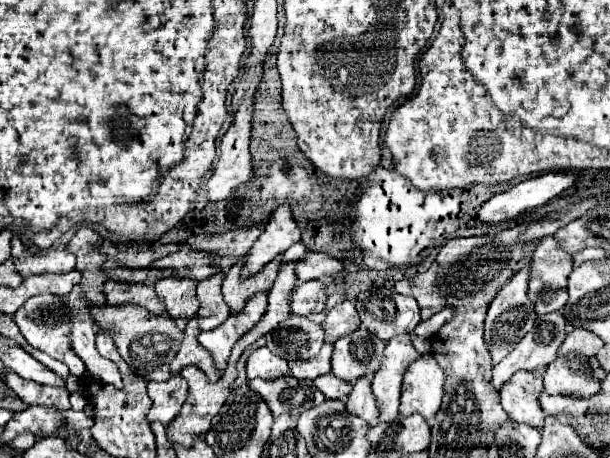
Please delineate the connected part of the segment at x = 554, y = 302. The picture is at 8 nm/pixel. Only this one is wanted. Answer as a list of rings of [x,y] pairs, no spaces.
[[[554,237],[542,239],[542,243],[534,251],[532,259],[532,275],[528,295],[538,307],[540,315],[548,313],[548,307],[562,307],[566,303],[566,279],[572,271],[572,255],[562,249],[562,245]]]

